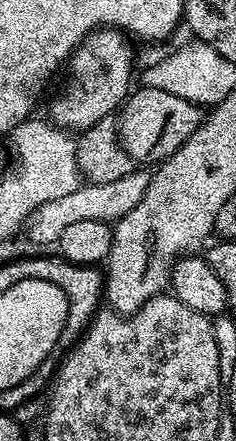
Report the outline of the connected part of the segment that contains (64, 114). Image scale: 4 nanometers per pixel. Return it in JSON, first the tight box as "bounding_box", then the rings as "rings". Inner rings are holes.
{"bounding_box":[47,28,135,134],"rings":[[[94,28],[91,34],[87,34],[87,38],[83,38],[81,45],[79,45],[78,48],[69,55],[67,61],[69,77],[66,78],[65,85],[63,85],[61,88],[61,93],[59,93],[58,96],[50,102],[49,113],[47,113],[48,119],[52,121],[52,123],[56,124],[58,128],[64,128],[73,134],[80,134],[87,131],[87,129],[91,126],[95,126],[95,122],[99,122],[99,118],[114,115],[114,113],[120,109],[121,105],[124,104],[125,97],[128,96],[131,91],[131,85],[129,85],[129,83],[131,83],[132,80],[135,80],[135,74],[133,78],[133,66],[135,67],[135,49],[133,50],[132,43],[134,44],[134,41],[130,39],[130,37],[126,35],[122,29],[119,28]]]}

